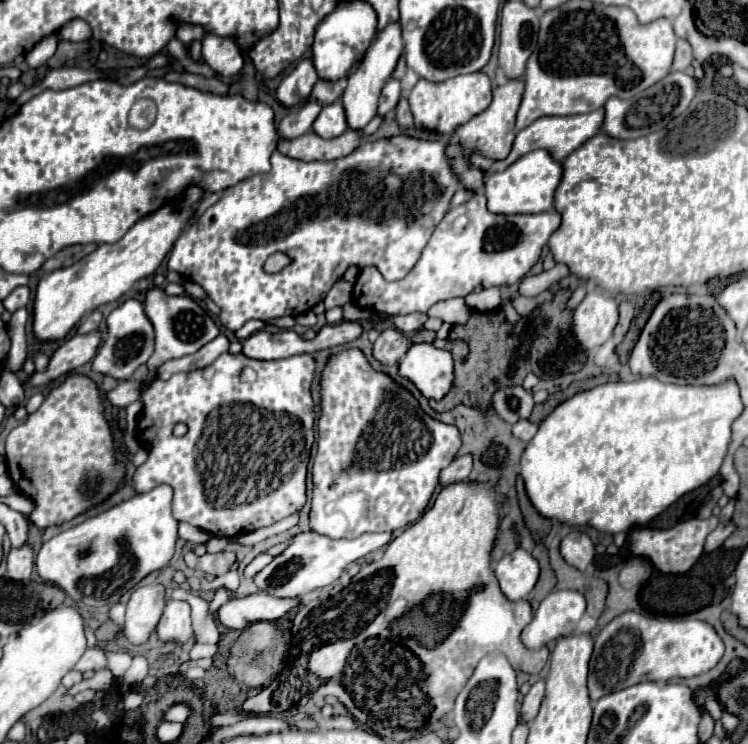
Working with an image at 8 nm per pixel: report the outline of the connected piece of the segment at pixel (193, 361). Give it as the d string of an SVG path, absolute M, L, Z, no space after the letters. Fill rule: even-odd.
M225 335L215 337L213 341L209 341L207 345L203 345L197 353L167 361L165 365L161 365L159 369L159 379L169 379L175 373L191 373L197 369L203 369L207 365L211 365L221 353L225 353L229 349L229 341Z

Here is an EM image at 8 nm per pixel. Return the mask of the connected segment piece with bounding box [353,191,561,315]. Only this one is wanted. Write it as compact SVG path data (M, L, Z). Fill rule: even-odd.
M479 191L471 201L453 207L437 225L431 241L421 253L415 267L399 281L385 281L373 267L361 269L353 301L357 307L373 309L385 315L407 315L427 311L431 305L451 297L465 297L475 287L503 287L523 279L537 263L549 235L559 227L561 217L557 211L537 215L495 215L485 207L485 195Z

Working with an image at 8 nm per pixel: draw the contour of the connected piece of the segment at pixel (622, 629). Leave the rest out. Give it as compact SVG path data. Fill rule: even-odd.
M625 611L609 621L595 637L589 661L589 697L595 703L605 693L645 681L687 679L707 673L723 657L723 641L703 621L659 621Z

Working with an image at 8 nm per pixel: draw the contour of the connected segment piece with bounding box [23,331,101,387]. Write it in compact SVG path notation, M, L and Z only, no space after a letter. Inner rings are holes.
M93 331L89 335L73 335L71 339L61 343L61 347L51 355L49 365L47 365L45 371L31 373L27 377L27 381L23 381L23 383L29 385L29 387L49 385L53 379L65 375L71 369L77 369L77 367L85 365L87 361L91 361L99 343L101 343L101 333L99 331Z

